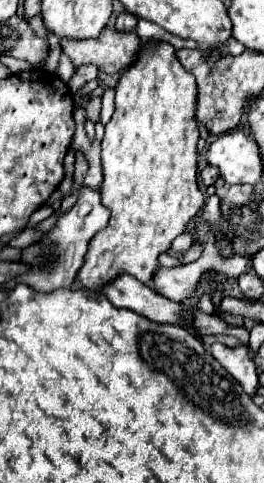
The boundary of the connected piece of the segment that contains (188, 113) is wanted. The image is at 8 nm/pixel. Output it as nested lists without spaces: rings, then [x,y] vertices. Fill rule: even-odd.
[[[161,40],[145,42],[139,58],[115,86],[115,112],[105,124],[101,200],[111,210],[111,220],[91,238],[85,266],[77,274],[85,288],[97,290],[125,272],[149,284],[159,268],[157,256],[183,234],[187,222],[205,204],[203,192],[197,188],[195,110],[197,84],[177,60],[175,48]]]

